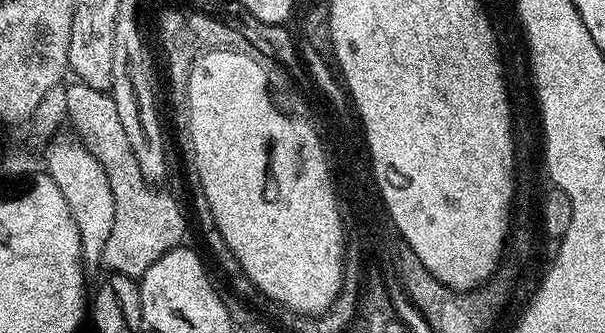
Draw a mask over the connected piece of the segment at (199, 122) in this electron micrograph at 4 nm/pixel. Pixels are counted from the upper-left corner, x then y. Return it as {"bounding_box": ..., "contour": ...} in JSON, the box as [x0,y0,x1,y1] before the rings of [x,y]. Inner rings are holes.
{"bounding_box":[187,48,340,312],"contour":[[[234,48],[210,50],[201,54],[192,64],[189,78],[189,122],[187,137],[192,137],[192,154],[196,157],[196,178],[200,181],[199,193],[206,196],[206,204],[210,204],[210,212],[214,216],[214,224],[218,232],[222,232],[222,240],[234,252],[240,270],[253,281],[261,295],[280,298],[281,304],[296,306],[297,312],[318,312],[320,306],[328,306],[336,294],[336,282],[340,282],[340,222],[336,222],[336,206],[332,206],[332,190],[328,190],[328,170],[324,170],[324,154],[320,154],[320,142],[312,138],[312,130],[308,126],[300,126],[300,122],[288,122],[288,118],[280,118],[272,106],[268,106],[268,94],[264,94],[264,74],[260,70],[265,63],[252,59],[251,53],[243,54]]]}

